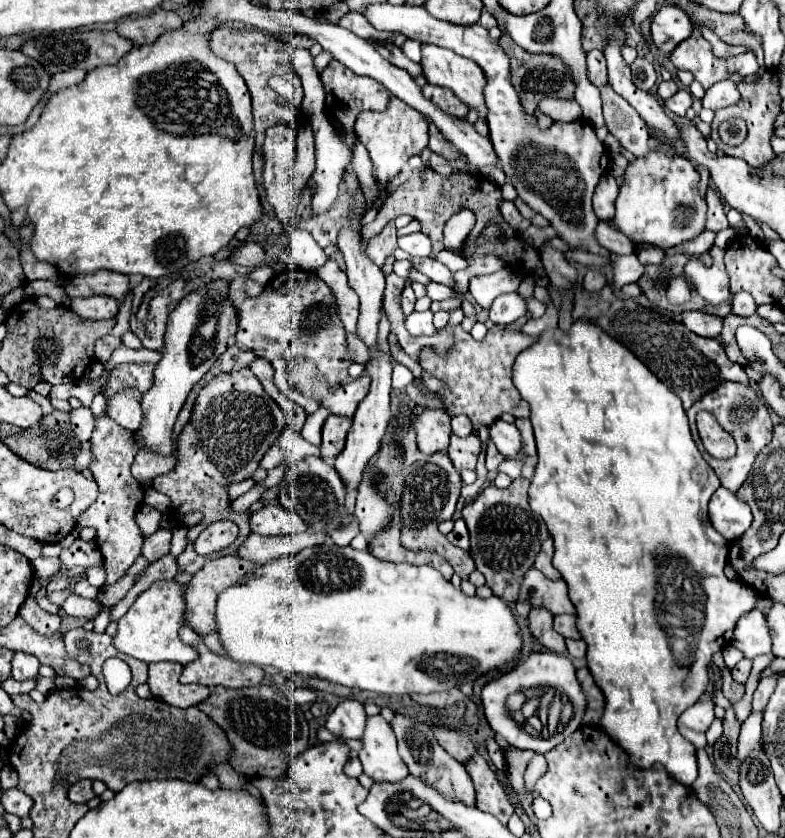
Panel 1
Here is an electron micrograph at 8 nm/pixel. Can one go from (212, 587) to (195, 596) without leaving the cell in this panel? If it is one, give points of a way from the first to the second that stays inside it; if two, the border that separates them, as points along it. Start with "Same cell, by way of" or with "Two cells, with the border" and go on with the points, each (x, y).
Same cell, by way of (203, 594)

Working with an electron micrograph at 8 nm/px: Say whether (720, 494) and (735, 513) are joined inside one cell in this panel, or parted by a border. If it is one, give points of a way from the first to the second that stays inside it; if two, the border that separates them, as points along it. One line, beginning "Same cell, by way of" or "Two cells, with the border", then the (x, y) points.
Same cell, by way of (729, 503)

